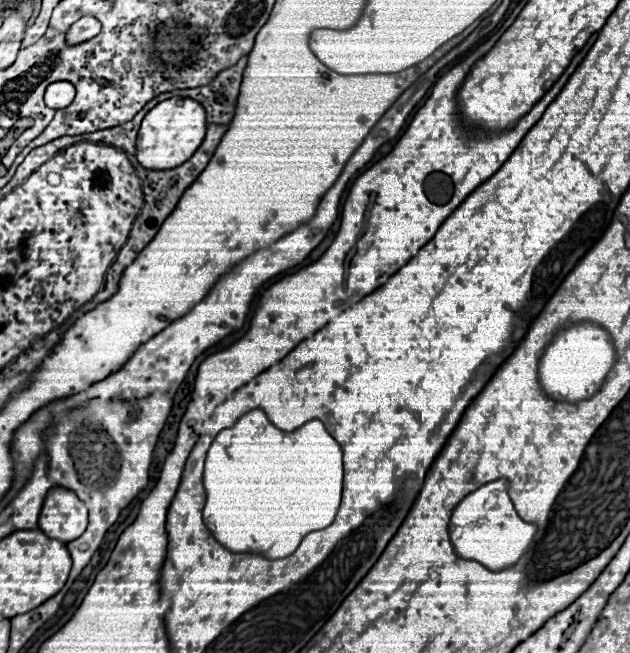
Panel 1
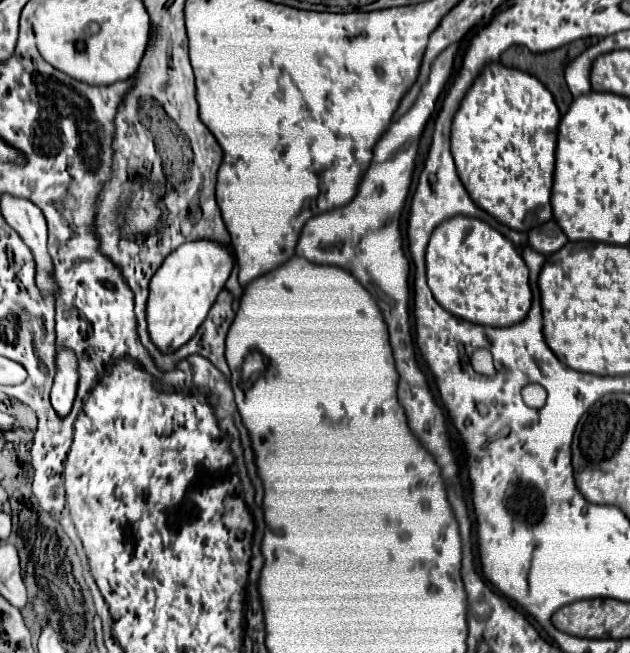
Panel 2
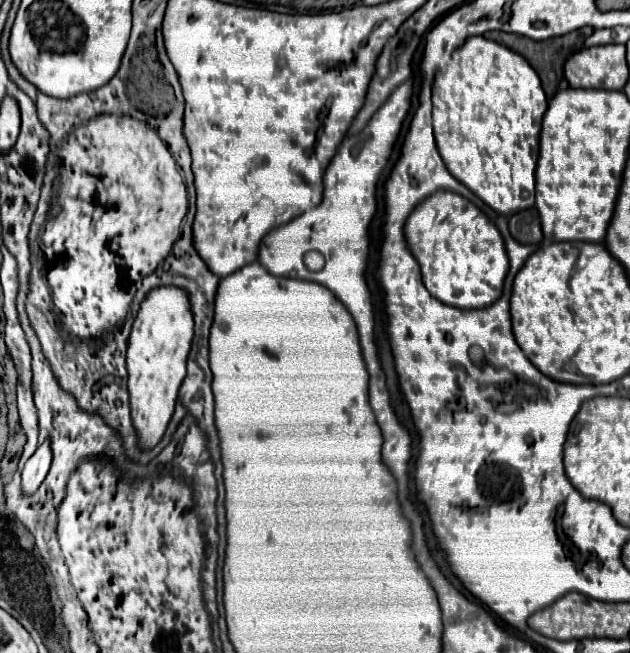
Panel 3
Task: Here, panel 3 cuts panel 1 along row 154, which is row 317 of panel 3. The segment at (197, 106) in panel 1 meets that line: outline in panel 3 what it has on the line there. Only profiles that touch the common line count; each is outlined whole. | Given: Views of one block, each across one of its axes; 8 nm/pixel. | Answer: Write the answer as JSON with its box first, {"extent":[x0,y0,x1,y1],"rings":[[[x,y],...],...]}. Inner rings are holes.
{"extent":[126,288,192,448],"rings":[[[154,288],[140,306],[128,340],[126,368],[128,368],[128,394],[130,416],[138,436],[138,448],[154,448],[172,418],[178,388],[186,376],[186,358],[192,348],[192,312],[188,294],[180,288]]]}

